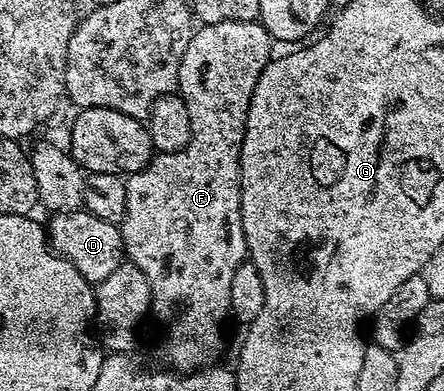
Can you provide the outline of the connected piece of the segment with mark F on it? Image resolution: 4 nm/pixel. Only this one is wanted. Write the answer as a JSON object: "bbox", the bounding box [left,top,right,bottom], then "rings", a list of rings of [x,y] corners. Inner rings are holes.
{"bbox":[121,21,272,373],"rings":[[[222,21],[220,25],[202,25],[195,30],[194,36],[188,41],[188,49],[184,49],[184,57],[180,61],[177,94],[187,106],[191,121],[191,139],[185,148],[178,152],[155,154],[142,171],[126,179],[127,205],[126,216],[121,221],[122,249],[125,258],[136,265],[148,279],[150,286],[150,309],[153,318],[158,318],[166,326],[166,336],[162,339],[162,355],[169,366],[178,373],[193,373],[209,368],[215,362],[218,350],[222,347],[222,339],[218,336],[218,326],[222,318],[230,315],[230,298],[232,297],[232,273],[242,263],[247,262],[246,238],[242,228],[242,178],[240,177],[240,153],[242,152],[242,134],[248,121],[252,93],[256,89],[256,81],[260,81],[260,73],[270,64],[272,40],[270,34],[259,21]]]}

